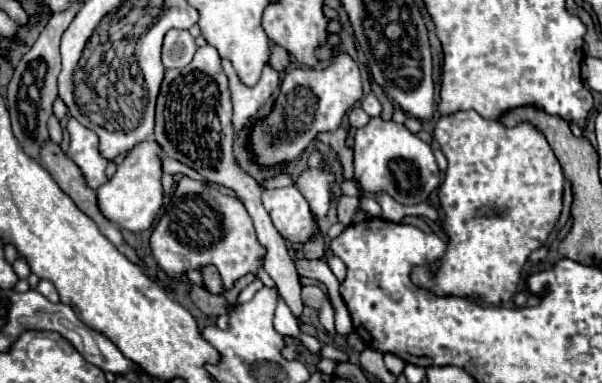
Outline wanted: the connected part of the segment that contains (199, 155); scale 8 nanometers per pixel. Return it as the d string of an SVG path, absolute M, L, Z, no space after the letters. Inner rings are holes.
M205 45L199 47L193 61L183 69L167 69L165 79L161 83L161 91L157 97L157 113L155 113L155 141L167 153L181 161L183 165L195 169L211 183L219 183L237 193L237 197L245 203L245 209L253 217L257 237L267 247L265 271L277 283L279 293L291 307L293 315L301 315L301 283L295 269L295 261L289 257L285 239L271 223L269 213L261 203L261 187L259 183L245 173L235 155L233 155L233 125L231 125L231 95L227 89L227 77L221 69L221 59L215 47Z

